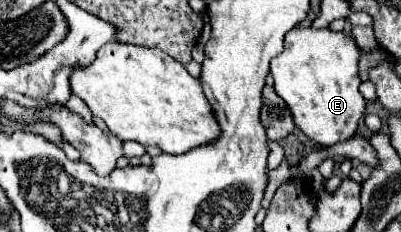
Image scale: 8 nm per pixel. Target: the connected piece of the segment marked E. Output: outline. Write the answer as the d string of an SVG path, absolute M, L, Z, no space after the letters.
M293 28L285 36L283 52L271 60L275 92L291 110L295 126L323 148L351 138L365 114L365 98L359 92L359 50L355 40L329 28Z

